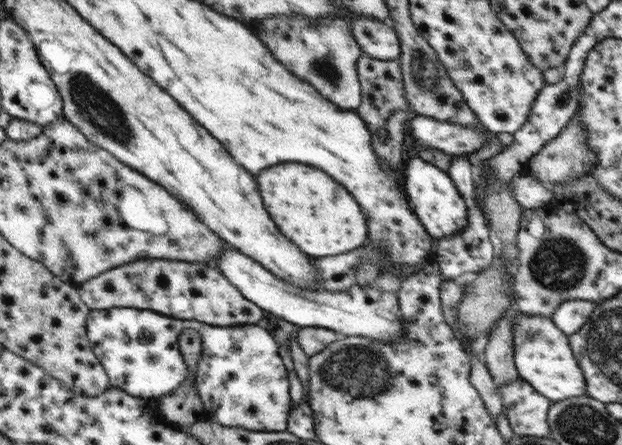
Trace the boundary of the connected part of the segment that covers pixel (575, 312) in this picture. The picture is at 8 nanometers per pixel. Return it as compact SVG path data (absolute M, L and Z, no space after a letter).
M569 300L562 303L551 318L564 334L571 335L578 332L580 327L589 320L597 305L587 300Z

